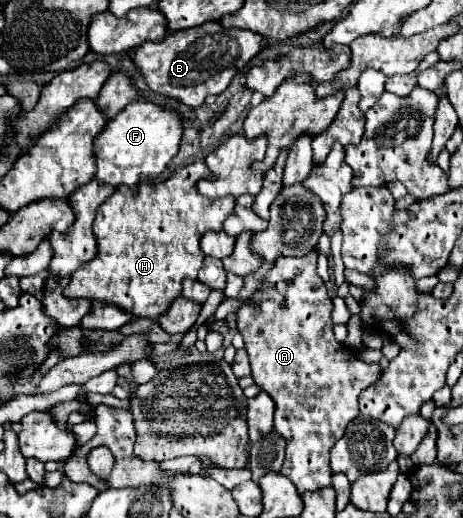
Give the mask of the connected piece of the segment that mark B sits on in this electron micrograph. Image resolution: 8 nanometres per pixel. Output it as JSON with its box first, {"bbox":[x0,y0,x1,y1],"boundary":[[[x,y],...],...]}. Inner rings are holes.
{"bbox":[133,22,263,108],"boundary":[[[207,22],[197,28],[187,28],[167,34],[161,42],[145,42],[133,54],[133,64],[141,72],[145,84],[157,96],[173,98],[189,108],[199,108],[207,96],[221,94],[233,76],[245,68],[245,64],[261,50],[263,36],[225,28],[219,22]]]}

